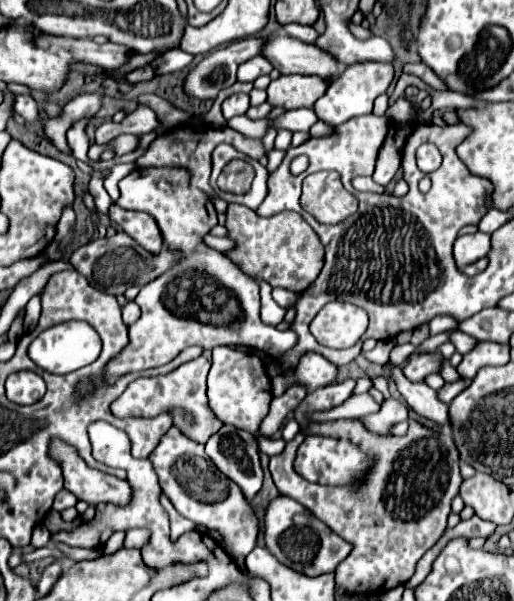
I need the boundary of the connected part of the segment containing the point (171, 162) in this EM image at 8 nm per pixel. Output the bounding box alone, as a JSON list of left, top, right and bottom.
[138,128,266,214]

